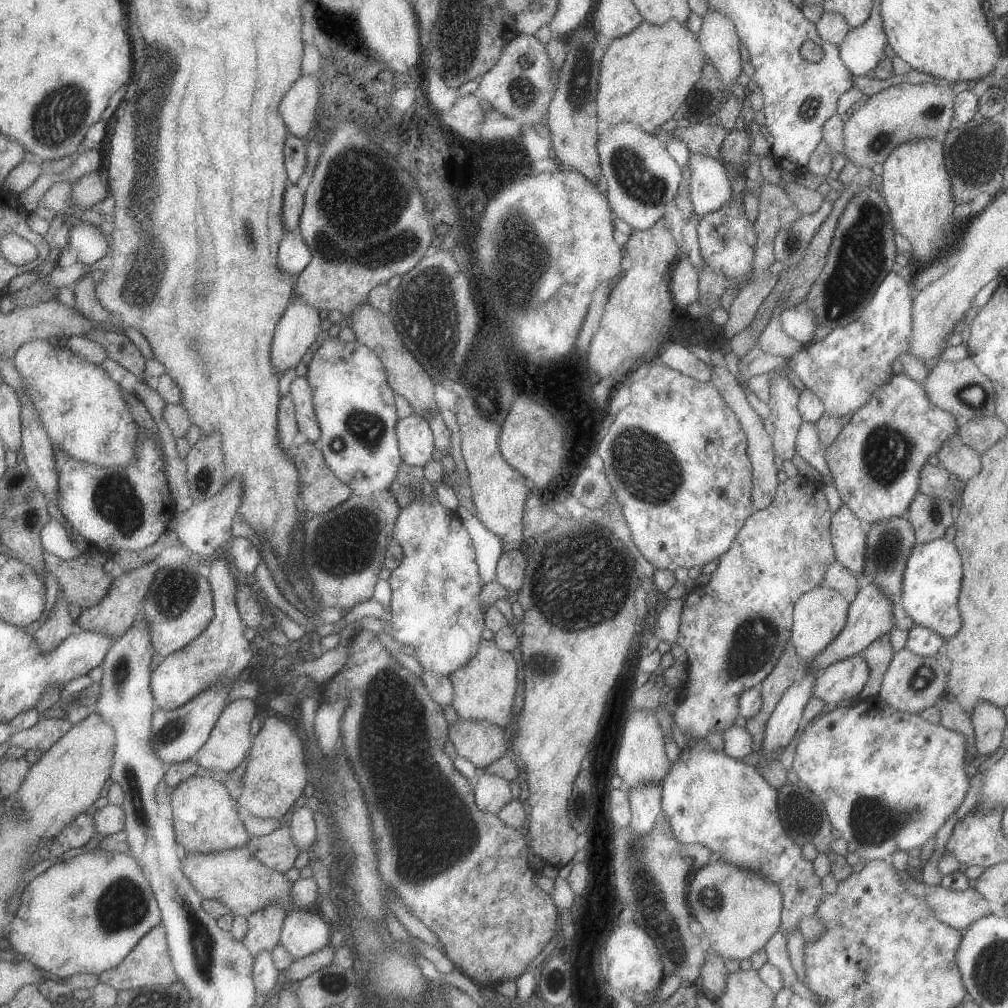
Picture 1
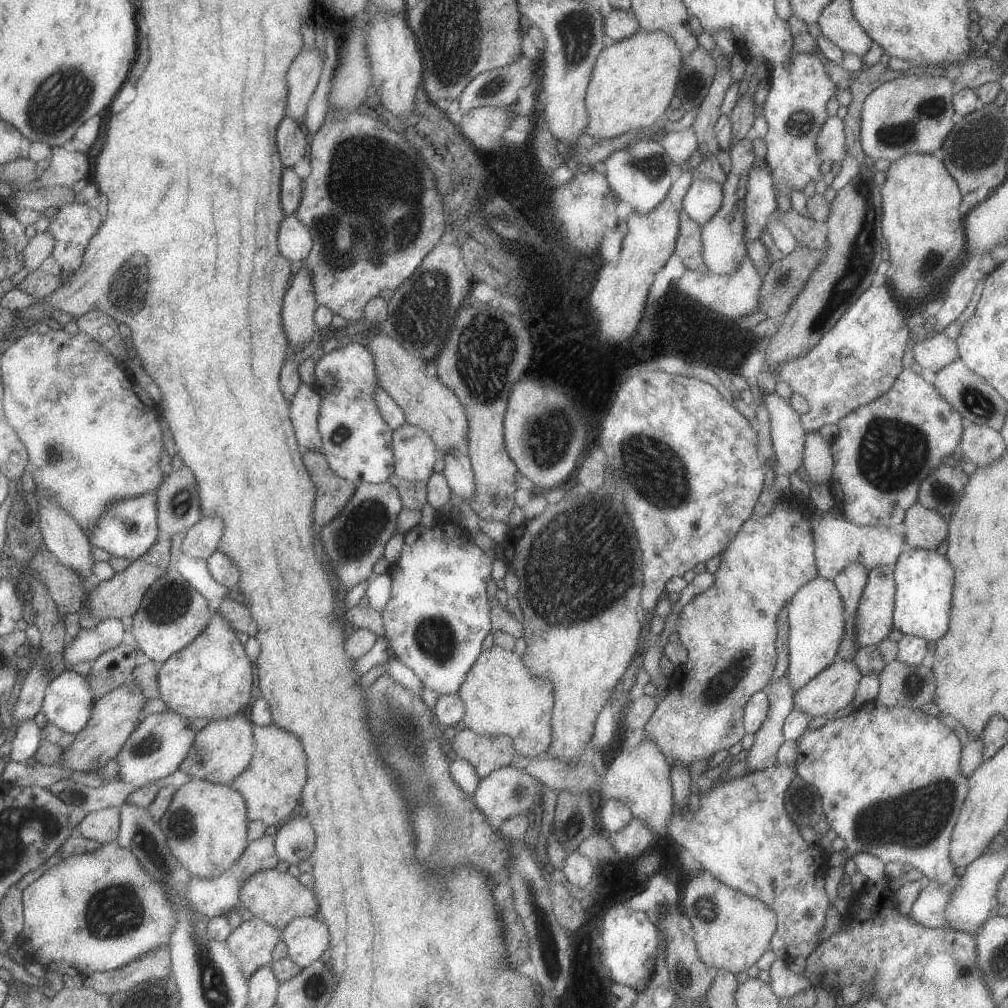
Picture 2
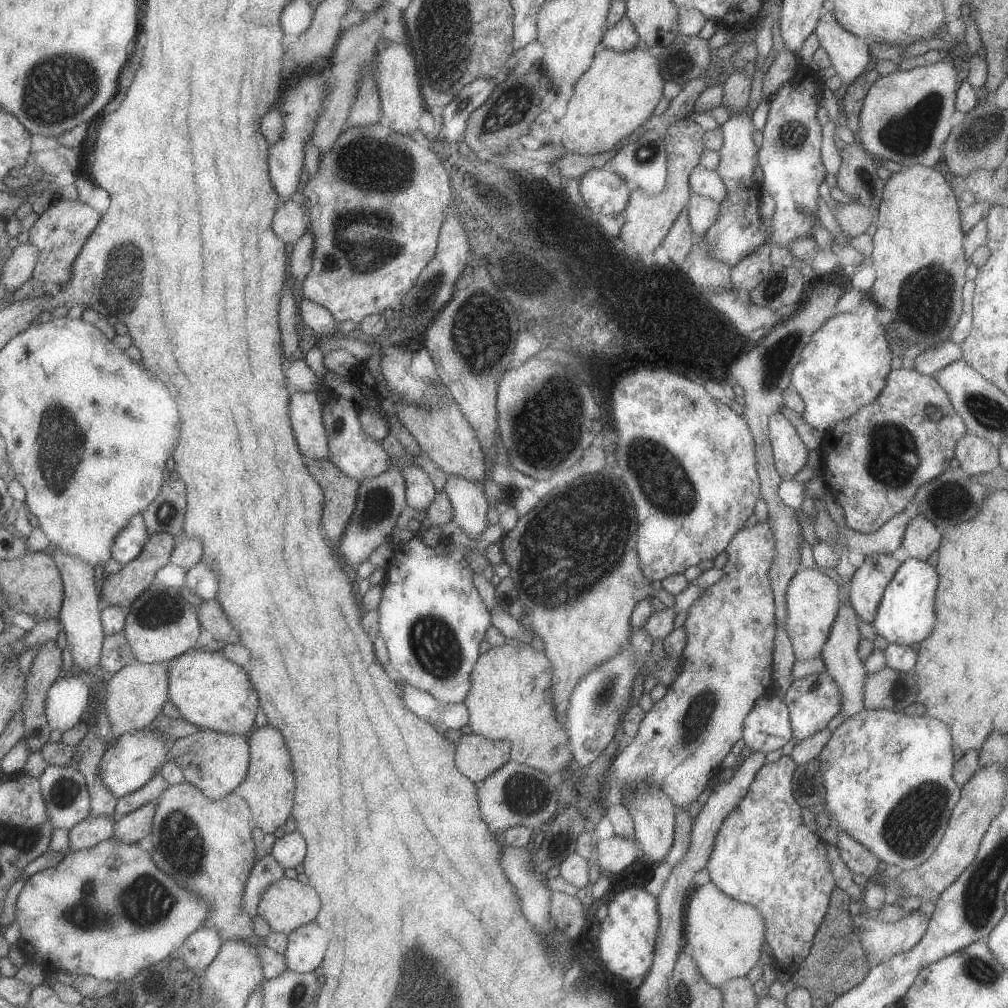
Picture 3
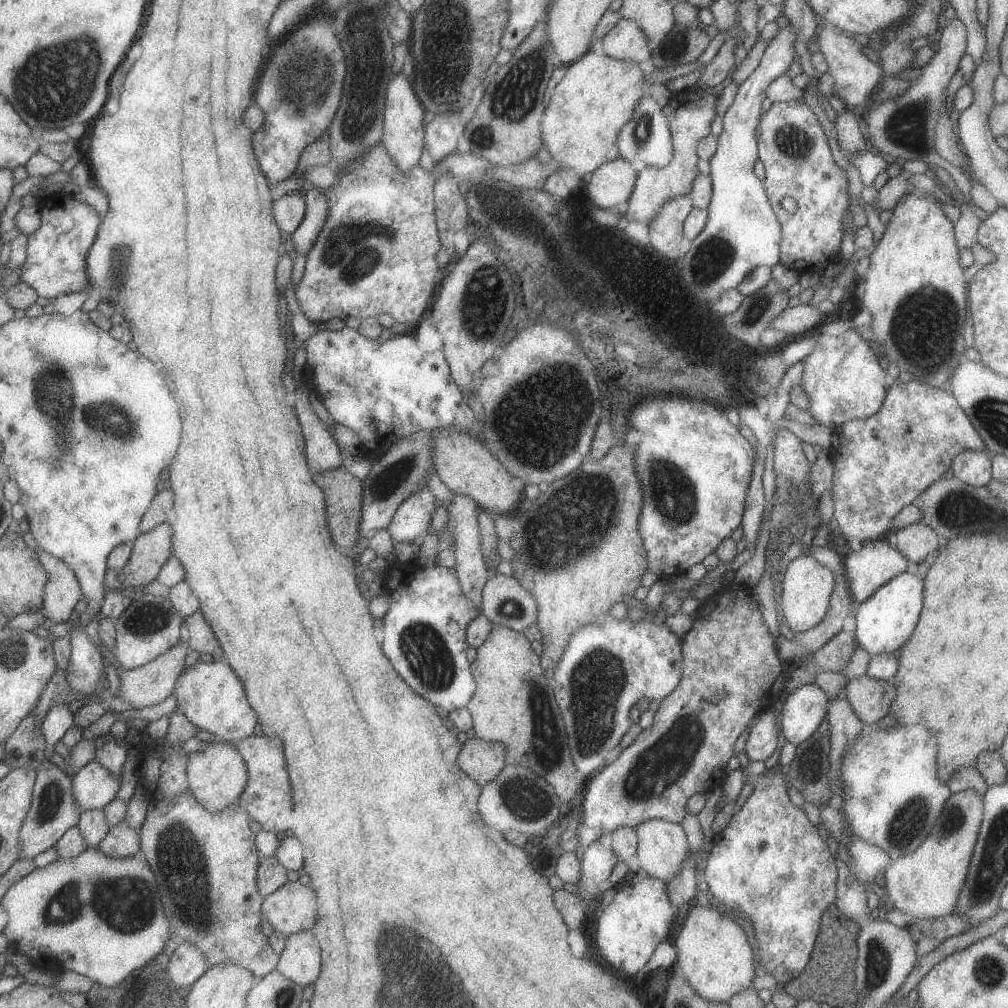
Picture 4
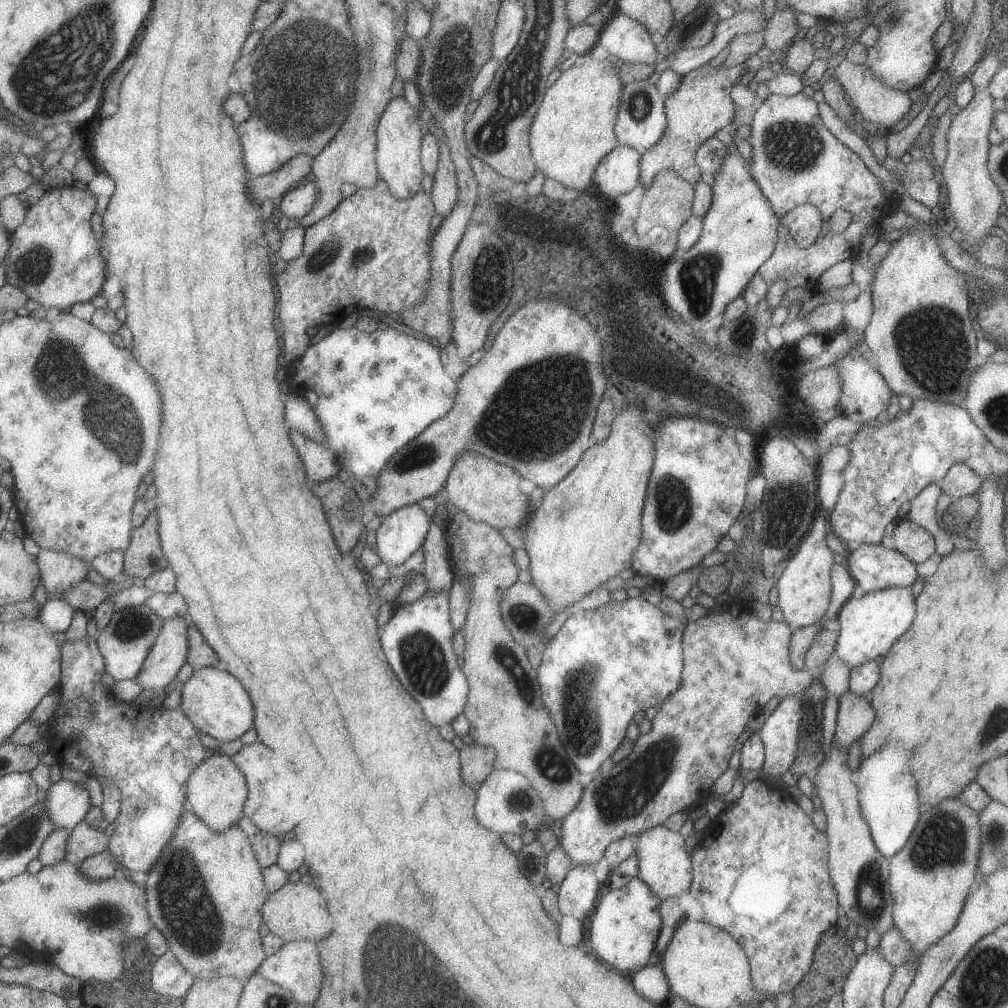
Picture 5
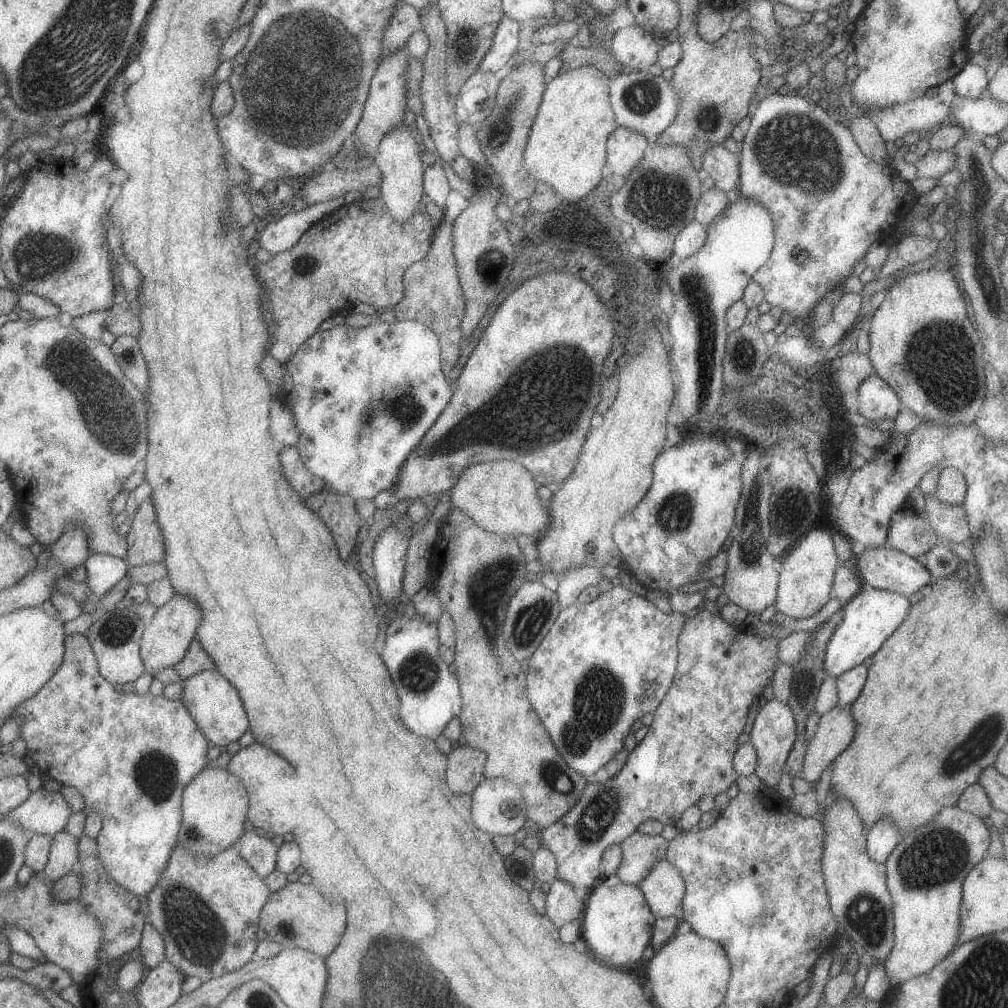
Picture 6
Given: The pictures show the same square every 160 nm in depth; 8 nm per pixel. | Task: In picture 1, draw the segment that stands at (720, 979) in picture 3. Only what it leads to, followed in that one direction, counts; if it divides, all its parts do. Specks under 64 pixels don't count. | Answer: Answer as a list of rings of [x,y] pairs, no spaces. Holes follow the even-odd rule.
[[[714,857],[711,862],[696,872],[690,884],[687,900],[692,915],[700,920],[704,930],[702,938],[707,949],[718,953],[724,960],[732,958],[742,962],[750,959],[757,950],[763,949],[766,942],[778,930],[782,930],[782,912],[784,910],[781,888],[762,873],[745,869]]]

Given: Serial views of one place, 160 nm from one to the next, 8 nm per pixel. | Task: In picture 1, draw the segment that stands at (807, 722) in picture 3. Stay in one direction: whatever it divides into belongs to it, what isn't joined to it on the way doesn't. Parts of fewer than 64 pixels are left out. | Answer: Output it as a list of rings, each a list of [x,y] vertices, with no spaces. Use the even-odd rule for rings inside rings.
[[[863,654],[852,655],[850,658],[831,664],[814,678],[816,680],[814,695],[821,698],[829,708],[838,705],[848,705],[858,698],[862,689],[866,686],[869,676],[869,666]]]

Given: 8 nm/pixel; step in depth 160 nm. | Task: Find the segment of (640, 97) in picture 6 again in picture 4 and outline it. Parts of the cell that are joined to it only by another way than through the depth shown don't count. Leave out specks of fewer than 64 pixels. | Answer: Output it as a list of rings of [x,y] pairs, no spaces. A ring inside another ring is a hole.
[[[646,92],[640,99],[633,112],[630,122],[626,123],[619,132],[617,145],[619,156],[638,168],[657,167],[658,169],[668,166],[673,157],[673,140],[669,122],[662,109]]]

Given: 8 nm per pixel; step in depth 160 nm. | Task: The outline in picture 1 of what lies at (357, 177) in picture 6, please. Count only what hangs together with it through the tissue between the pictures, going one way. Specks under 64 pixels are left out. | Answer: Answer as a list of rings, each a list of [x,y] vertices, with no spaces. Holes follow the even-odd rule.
[[[286,232],[279,246],[279,269],[290,275],[298,276],[312,260],[310,248],[301,235]]]

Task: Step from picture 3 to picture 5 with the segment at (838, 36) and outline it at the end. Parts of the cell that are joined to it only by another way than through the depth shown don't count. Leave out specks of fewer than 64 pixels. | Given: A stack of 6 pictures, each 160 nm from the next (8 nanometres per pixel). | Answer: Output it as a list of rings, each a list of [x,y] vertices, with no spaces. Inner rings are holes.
[[[841,58],[835,63],[833,77],[847,94],[851,106],[856,108],[857,112],[860,112],[865,120],[870,120],[876,125],[886,126],[889,131],[892,130],[892,126],[900,122],[912,104],[908,93],[888,86],[881,78],[878,78],[870,71],[865,63],[854,64],[847,58]]]

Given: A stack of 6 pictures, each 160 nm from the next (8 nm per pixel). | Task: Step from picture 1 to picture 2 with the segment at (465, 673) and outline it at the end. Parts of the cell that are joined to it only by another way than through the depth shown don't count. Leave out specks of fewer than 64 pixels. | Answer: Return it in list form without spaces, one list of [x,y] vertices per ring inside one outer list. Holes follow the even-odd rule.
[[[494,644],[480,653],[457,692],[465,704],[462,721],[466,729],[473,730],[479,735],[509,736],[515,744],[516,757],[542,756],[552,742],[551,718],[555,701],[552,687],[547,679],[539,679],[533,675],[518,653],[504,650]]]

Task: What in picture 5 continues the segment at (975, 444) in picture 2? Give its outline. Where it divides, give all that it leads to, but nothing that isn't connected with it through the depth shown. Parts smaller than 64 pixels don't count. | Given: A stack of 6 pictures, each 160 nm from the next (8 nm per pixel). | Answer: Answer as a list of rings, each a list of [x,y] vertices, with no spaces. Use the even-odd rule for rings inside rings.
[[[964,463],[953,464],[940,473],[937,480],[940,490],[946,492],[953,500],[978,493],[983,483],[983,478]]]

